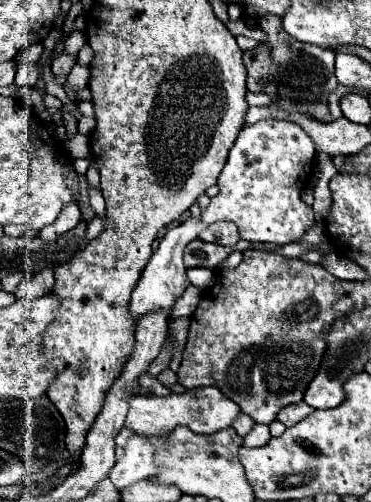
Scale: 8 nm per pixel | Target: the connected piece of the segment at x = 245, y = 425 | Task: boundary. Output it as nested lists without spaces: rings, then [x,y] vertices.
[[[241,412],[241,414],[235,418],[235,422],[233,422],[233,430],[235,430],[235,432],[241,432],[239,436],[247,436],[253,426],[255,426],[255,422],[249,420],[249,416],[245,416],[243,412]]]

